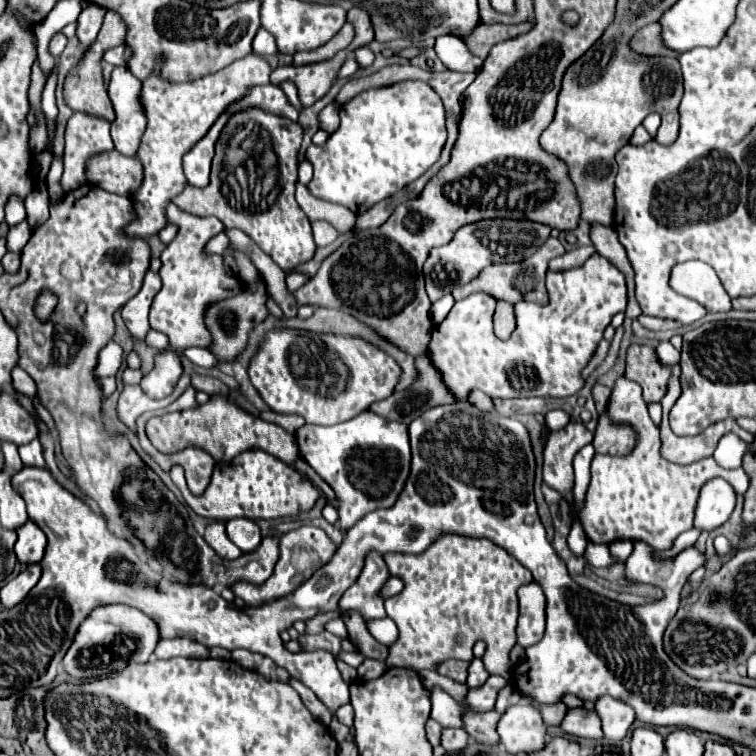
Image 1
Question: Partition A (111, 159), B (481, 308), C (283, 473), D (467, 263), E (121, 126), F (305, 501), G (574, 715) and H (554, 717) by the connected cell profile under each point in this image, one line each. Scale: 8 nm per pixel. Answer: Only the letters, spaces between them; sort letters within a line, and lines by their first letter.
A
B
C F
D
E
G
H

